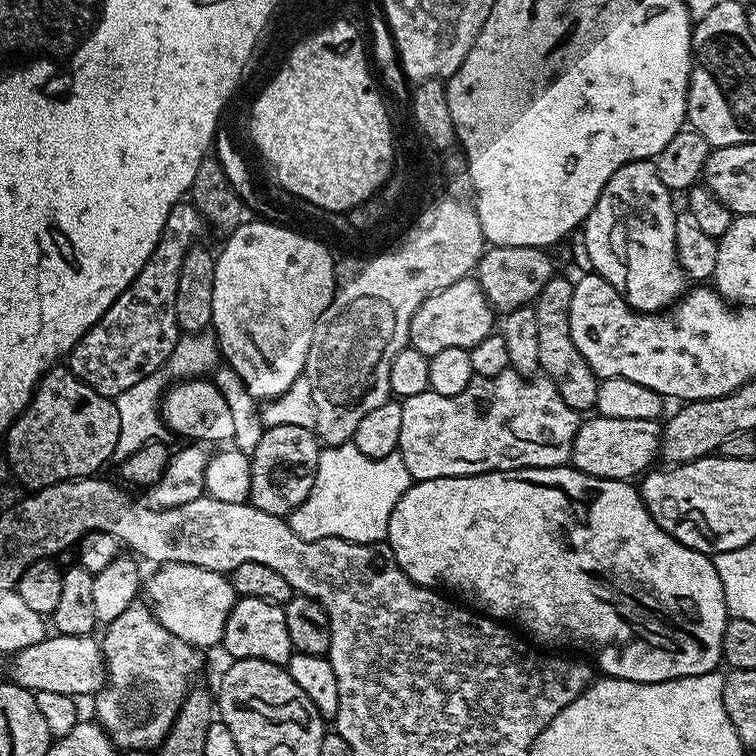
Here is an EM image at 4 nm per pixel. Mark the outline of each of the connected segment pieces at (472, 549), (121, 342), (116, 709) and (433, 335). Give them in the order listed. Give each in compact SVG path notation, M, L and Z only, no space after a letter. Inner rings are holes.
M571 466L515 468L509 472L483 472L473 476L418 480L402 494L402 498L394 506L388 523L386 543L392 549L398 566L415 584L437 590L457 588L469 600L465 601L473 609L491 616L493 620L511 622L537 645L577 644L580 648L589 648L595 667L599 671L601 668L605 677L653 684L667 680L704 678L707 677L704 676L707 672L721 667L722 634L728 625L730 613L722 590L722 578L718 578L713 557L690 546L682 546L682 542L670 538L670 534L666 534L666 530L662 530L662 526L652 520L637 485L627 480L603 480L597 476L587 476L585 472L579 472Z
M191 202L175 204L170 210L170 218L166 218L166 226L158 238L158 246L154 246L154 254L142 266L142 270L126 286L124 293L114 301L98 318L98 322L86 335L80 339L66 357L66 366L86 386L90 386L98 394L109 398L121 396L134 382L142 382L150 374L161 371L164 364L170 358L174 346L181 338L180 327L176 325L176 311L174 310L174 298L178 294L178 274L182 270L182 258L197 243L200 235L206 232L206 225L200 211Z
M133 602L103 630L106 683L94 696L95 719L117 749L157 748L166 738L184 695L195 681L192 679L196 671L204 664L201 649L170 634L144 602Z
M465 278L446 286L440 292L435 292L430 298L426 298L420 303L414 318L410 322L408 343L411 348L426 354L428 357L438 354L438 350L451 350L453 346L473 348L478 346L478 342L482 342L482 338L493 335L494 320L492 324L492 316L494 317L492 303L481 290L480 283L475 278Z

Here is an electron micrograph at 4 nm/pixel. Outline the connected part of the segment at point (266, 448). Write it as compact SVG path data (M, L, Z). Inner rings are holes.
M270 426L261 431L261 436L252 444L252 487L255 495L250 503L258 510L264 510L266 514L288 517L310 494L314 486L314 478L318 470L318 458L322 451L322 445L313 429L306 426Z

